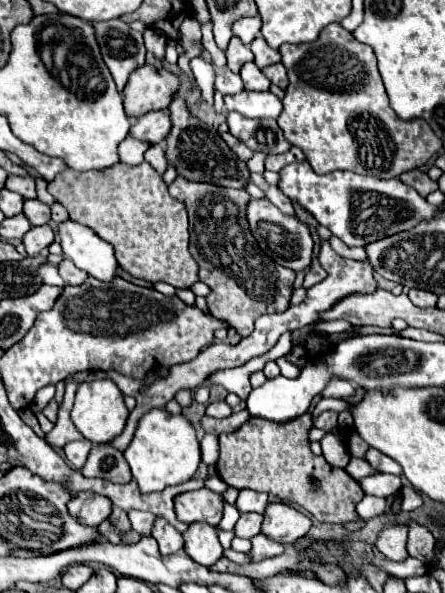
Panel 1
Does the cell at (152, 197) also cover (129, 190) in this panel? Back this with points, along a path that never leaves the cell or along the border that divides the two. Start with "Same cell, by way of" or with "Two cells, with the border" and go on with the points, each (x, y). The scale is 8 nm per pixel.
Same cell, by way of (141, 196)

